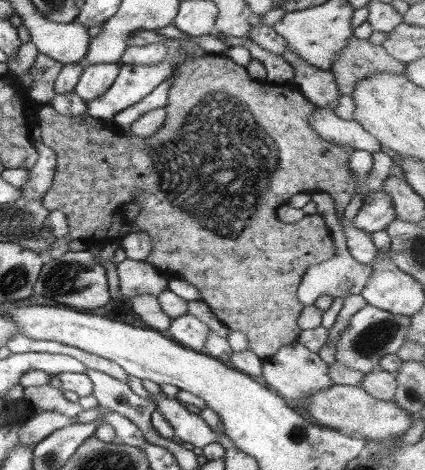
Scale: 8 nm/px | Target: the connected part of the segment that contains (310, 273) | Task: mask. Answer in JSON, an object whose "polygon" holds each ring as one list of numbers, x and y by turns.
{"polygon":[[314,191,311,201,315,202,317,214,322,216,327,227,330,228,331,238,334,239,335,253,330,260,325,260,320,265,309,266,302,275,302,280,297,288,297,297,298,301,306,308,314,305,320,296,330,296,332,300,336,300,336,298,362,293,369,281,372,269,371,264,364,265,350,254,341,218,336,217,337,210,333,198,324,191]]}

